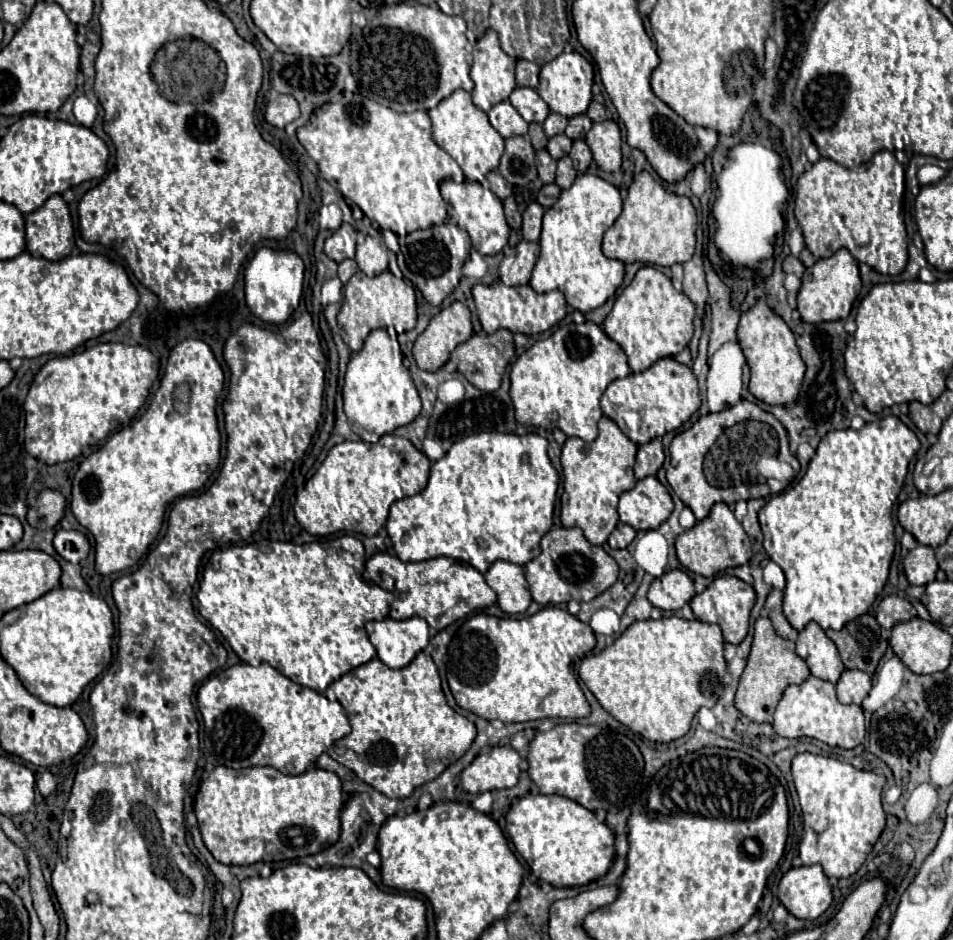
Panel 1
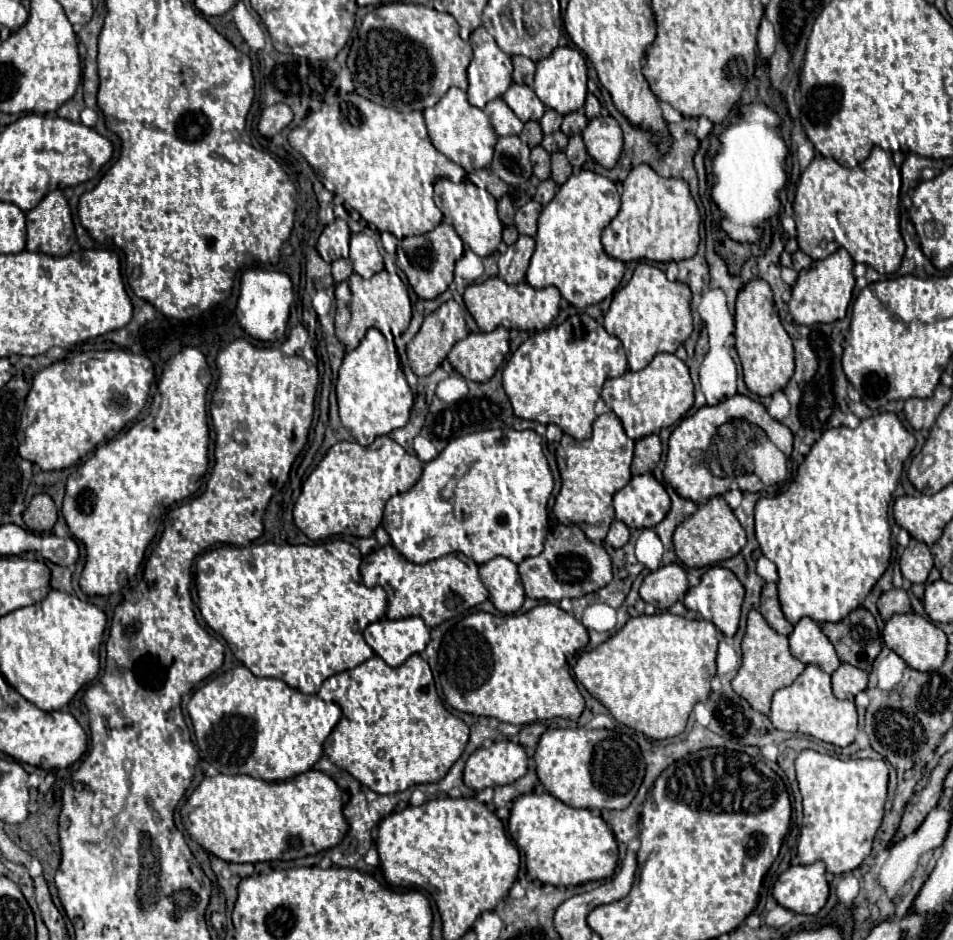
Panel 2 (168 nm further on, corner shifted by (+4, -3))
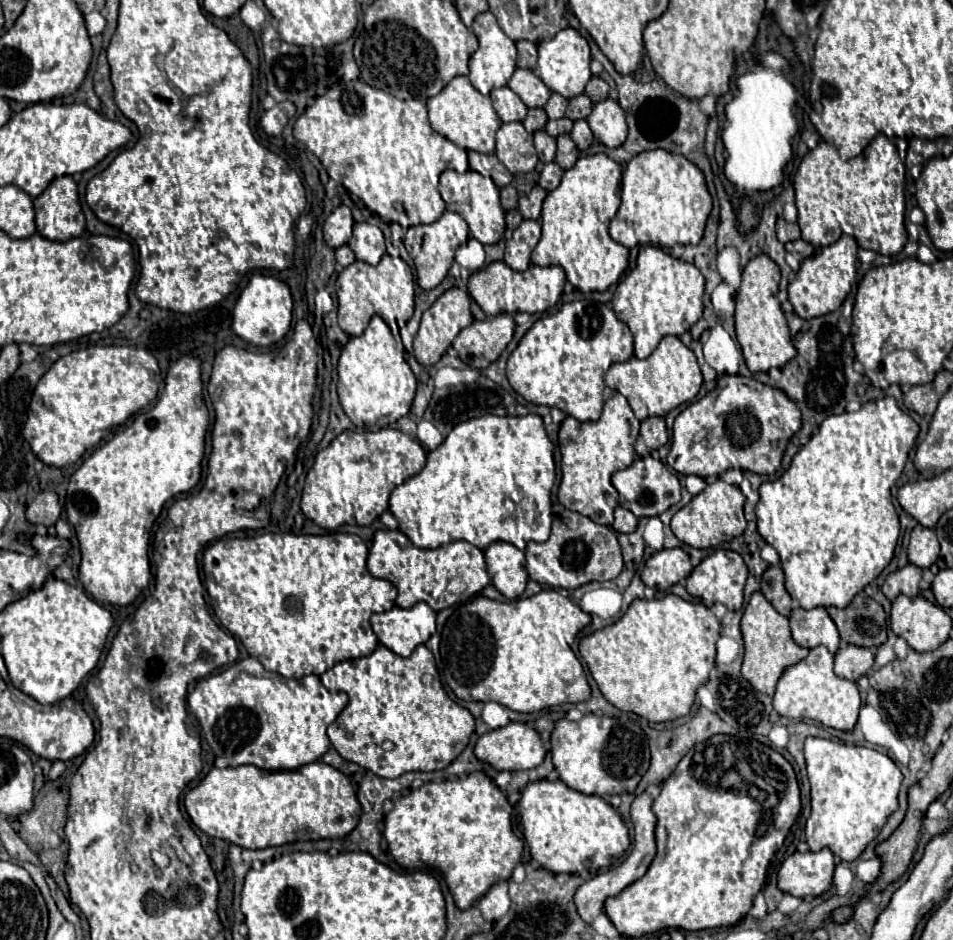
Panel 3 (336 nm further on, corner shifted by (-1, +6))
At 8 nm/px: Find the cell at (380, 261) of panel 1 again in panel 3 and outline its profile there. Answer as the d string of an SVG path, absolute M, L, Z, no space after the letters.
M355 223L353 237L347 245L353 249L359 261L365 261L369 265L377 265L385 255L383 233L377 225L371 225L371 223Z

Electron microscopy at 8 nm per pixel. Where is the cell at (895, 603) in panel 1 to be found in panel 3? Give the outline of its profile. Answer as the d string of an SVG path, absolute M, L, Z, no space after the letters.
M907 565L903 569L897 569L891 573L881 591L889 601L893 601L897 595L907 595L907 597L917 597L919 595L919 581L921 581L921 569L915 565Z

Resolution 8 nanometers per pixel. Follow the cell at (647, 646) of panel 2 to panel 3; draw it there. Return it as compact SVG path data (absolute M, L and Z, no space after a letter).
M665 595L651 601L635 599L617 623L581 639L579 655L609 703L621 711L637 713L651 723L667 723L689 715L695 691L707 683L709 671L715 665L715 643L719 635L719 623L713 611L703 603L689 603L677 595Z

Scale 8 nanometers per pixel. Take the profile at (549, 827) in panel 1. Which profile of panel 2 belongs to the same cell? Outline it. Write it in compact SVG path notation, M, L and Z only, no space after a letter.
M548 792L520 796L510 810L508 832L524 852L528 874L544 884L572 886L604 880L618 866L618 844L602 816L592 810L572 808Z

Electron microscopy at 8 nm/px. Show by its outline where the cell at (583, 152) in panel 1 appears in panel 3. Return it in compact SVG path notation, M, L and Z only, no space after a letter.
M585 119L575 121L575 127L573 127L573 131L569 135L575 141L575 145L577 145L579 151L585 151L591 145L591 141L593 141L593 133L591 133L591 129L589 129L589 125L587 125Z

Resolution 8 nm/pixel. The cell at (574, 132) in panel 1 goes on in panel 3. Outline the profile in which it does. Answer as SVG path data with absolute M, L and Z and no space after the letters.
M577 95L573 99L569 99L569 107L567 107L567 117L571 121L577 121L577 119L587 119L589 113L593 109L593 103L589 101L589 97L585 95Z

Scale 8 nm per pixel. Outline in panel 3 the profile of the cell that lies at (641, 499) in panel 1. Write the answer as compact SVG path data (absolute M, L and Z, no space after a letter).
M637 457L633 465L625 471L617 471L611 477L615 489L619 491L619 505L629 509L635 517L653 517L661 515L665 509L675 505L681 499L679 479L655 457Z

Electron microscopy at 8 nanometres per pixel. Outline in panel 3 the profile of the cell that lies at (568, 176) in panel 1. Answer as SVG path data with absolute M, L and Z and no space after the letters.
M561 135L557 137L557 157L555 157L555 163L561 167L561 169L571 169L575 165L575 161L579 159L579 151L575 147L575 143L571 141L569 135Z

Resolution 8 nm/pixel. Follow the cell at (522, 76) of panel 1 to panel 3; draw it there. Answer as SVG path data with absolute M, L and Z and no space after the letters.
M517 41L517 67L535 69L537 67L537 45L529 41Z

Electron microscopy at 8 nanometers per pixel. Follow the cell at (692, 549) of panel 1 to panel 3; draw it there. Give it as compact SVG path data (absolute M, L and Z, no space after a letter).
M717 479L709 483L697 497L691 499L689 505L679 509L671 519L671 529L675 537L695 549L713 549L721 543L727 543L739 535L743 535L747 521L743 515L743 503L745 497L739 487L725 483L723 479Z

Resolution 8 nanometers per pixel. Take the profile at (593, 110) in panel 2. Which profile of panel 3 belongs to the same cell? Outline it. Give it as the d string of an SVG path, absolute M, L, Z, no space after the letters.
M593 77L593 79L587 83L587 87L585 87L585 95L587 95L593 103L599 103L599 101L607 99L607 93L609 93L609 85L607 85L603 79L599 79L599 77Z

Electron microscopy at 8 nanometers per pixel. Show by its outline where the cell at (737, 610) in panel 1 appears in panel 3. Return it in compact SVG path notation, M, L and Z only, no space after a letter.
M717 549L715 553L711 553L709 557L705 557L687 577L685 581L685 589L689 595L701 599L707 605L713 603L723 603L729 611L739 611L743 605L743 587L747 581L747 567L741 559L739 553L735 551L725 551L725 549Z

